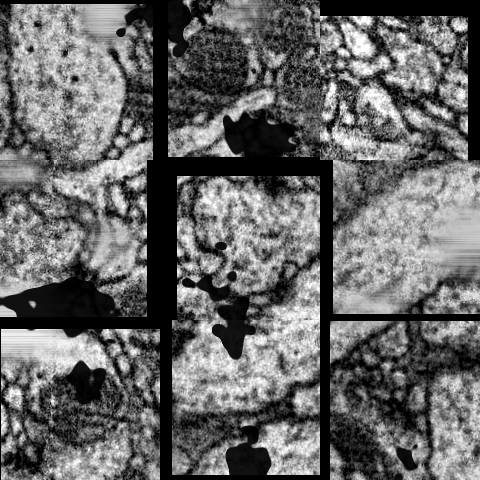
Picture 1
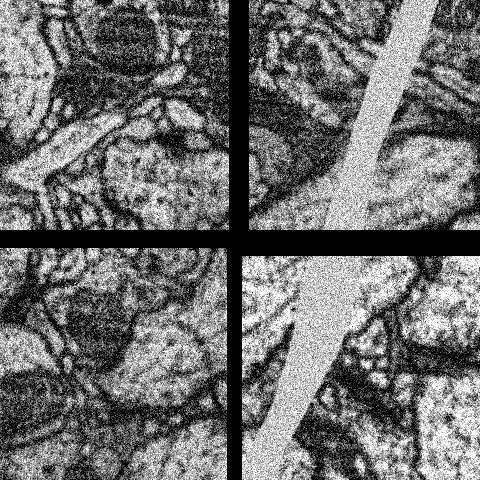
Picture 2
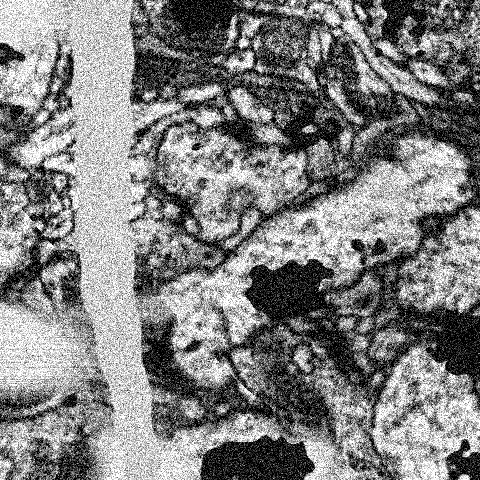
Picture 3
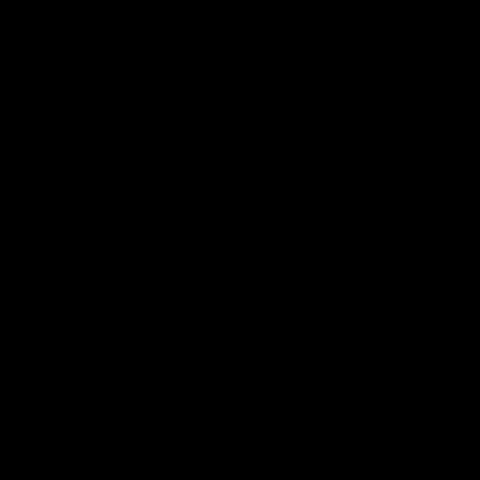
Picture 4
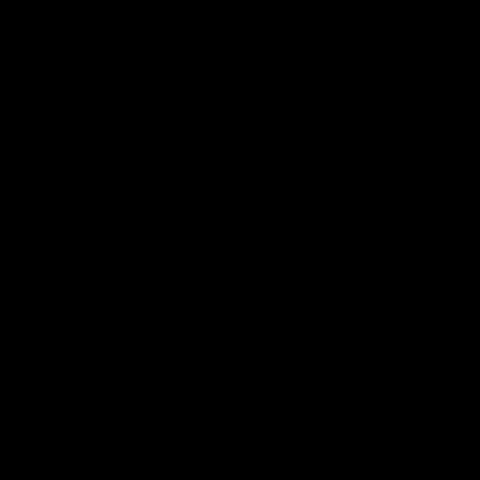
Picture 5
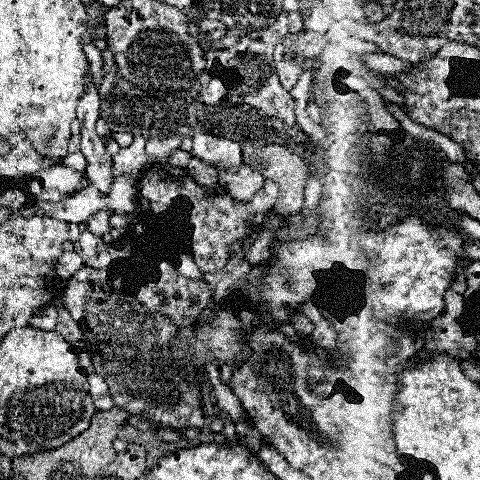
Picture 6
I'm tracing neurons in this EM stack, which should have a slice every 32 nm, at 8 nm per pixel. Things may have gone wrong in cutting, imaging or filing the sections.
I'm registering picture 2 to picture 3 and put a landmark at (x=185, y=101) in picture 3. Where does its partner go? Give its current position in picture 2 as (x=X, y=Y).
(x=123, y=117)

